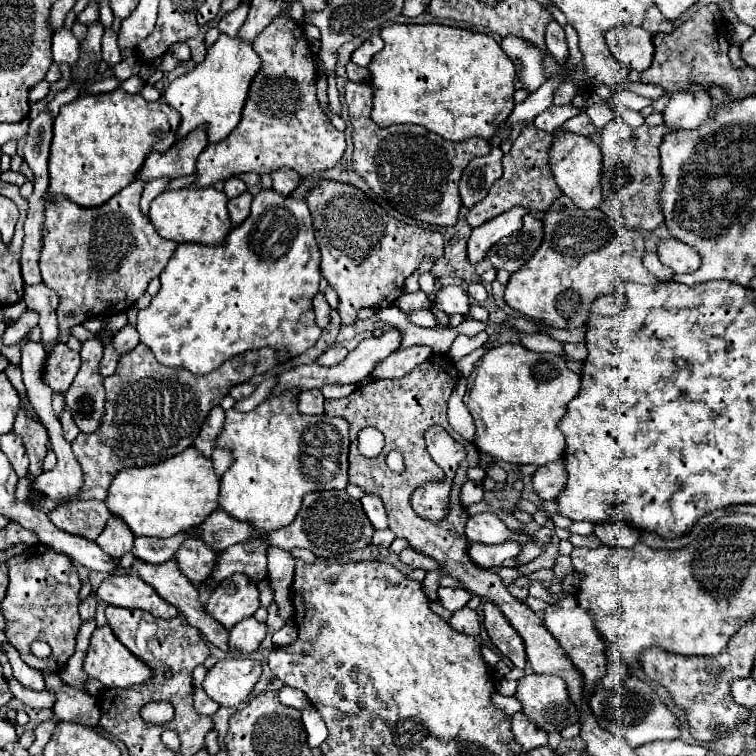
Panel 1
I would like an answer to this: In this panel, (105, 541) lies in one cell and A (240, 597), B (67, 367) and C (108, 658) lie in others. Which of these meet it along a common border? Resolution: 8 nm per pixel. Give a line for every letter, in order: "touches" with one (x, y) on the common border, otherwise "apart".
A: apart
B: apart
C: apart

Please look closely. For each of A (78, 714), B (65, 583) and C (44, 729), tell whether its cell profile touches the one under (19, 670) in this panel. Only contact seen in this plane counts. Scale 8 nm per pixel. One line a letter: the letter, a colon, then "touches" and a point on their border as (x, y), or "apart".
A: touches (45, 681)
B: touches (23, 660)
C: apart

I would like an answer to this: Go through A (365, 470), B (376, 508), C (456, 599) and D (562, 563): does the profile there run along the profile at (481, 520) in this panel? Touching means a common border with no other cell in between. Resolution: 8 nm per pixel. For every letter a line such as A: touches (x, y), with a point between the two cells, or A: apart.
A: touches (464, 529)
B: apart
C: apart
D: apart

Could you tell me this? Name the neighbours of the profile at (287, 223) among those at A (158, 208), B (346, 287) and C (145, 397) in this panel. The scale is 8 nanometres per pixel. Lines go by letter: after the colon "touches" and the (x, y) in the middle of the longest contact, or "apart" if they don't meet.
A: touches (204, 243)
B: touches (315, 237)
C: touches (211, 370)

